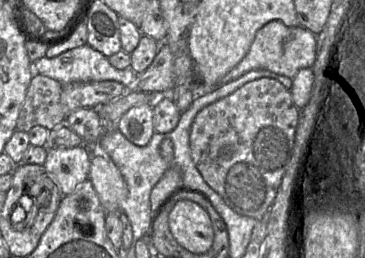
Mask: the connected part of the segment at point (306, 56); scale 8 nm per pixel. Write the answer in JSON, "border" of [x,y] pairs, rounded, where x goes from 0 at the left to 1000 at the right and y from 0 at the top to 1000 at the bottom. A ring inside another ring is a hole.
{"border":[[[748,78],[710,112],[674,217],[595,326],[614,333],[688,271],[737,271],[748,283],[805,302],[830,264],[855,264],[866,229],[868,143],[830,101],[792,105],[773,81]]]}

